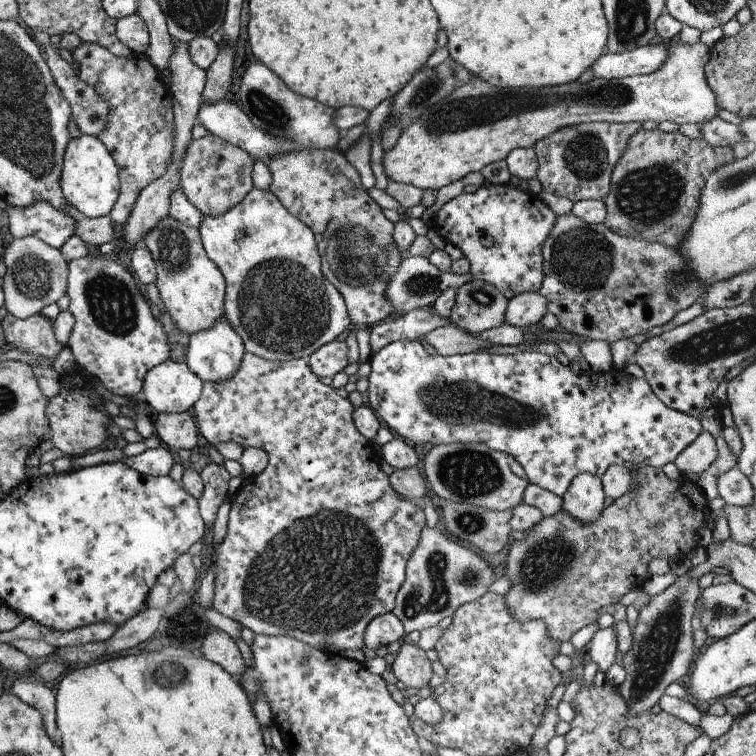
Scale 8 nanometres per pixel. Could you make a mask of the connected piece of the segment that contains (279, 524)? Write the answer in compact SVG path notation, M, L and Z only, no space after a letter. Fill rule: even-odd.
M253 187L233 208L216 217L203 217L199 226L201 245L207 258L217 266L224 285L224 318L243 342L244 354L241 363L231 378L220 382L203 382L199 399L193 404L194 422L199 434L215 447L219 442L235 442L241 447L261 448L267 454L267 466L256 476L244 480L239 489L229 497L229 519L225 537L213 548L212 560L215 562L213 576L212 609L223 617L230 618L255 635L284 635L295 638L312 648L324 650L331 645L336 650L361 649L364 644L362 635L368 623L381 614L392 613L394 600L405 580L405 564L419 542L421 530L425 527L423 508L420 502L403 499L388 484L388 476L381 470L377 447L367 441L354 428L353 406L347 398L341 398L330 386L323 386L314 376L306 360L319 346L332 342L350 325L345 304L337 290L329 284L320 272L319 254L313 232L305 226L273 196L270 190L262 191Z

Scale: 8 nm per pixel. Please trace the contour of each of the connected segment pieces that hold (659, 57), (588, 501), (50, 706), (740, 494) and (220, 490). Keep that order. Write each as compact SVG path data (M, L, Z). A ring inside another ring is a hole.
M655 40L622 53L603 52L590 66L593 77L620 79L635 75L648 75L656 71L666 61L671 42Z
M581 472L572 479L563 494L561 509L570 518L578 522L595 522L603 509L605 497L602 492L600 477Z
M21 676L13 679L12 688L9 690L24 704L35 708L41 714L41 720L43 720L43 726L49 740L53 744L58 743L59 733L55 723L54 691L41 682L31 684L31 682L27 682L25 677Z
M733 467L727 472L721 471L717 475L717 492L719 497L728 503L750 503L755 492L747 478Z
M211 462L201 470L200 478L203 490L196 500L197 510L205 529L211 530L218 507L228 498L226 492L229 474L222 465L217 466Z

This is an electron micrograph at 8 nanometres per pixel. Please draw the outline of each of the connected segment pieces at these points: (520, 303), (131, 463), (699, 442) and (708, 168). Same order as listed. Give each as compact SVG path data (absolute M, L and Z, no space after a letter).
M538 291L518 293L508 300L504 323L513 327L533 327L546 314L547 300Z
M160 446L149 448L138 456L122 461L139 474L153 477L167 476L169 470L173 468L173 464L176 463L170 452Z
M702 431L689 446L687 446L676 458L673 464L681 475L700 474L705 471L715 460L717 450L714 438Z
M658 129L635 131L626 142L626 147L617 159L610 174L610 185L603 198L606 208L603 224L613 233L632 235L651 243L661 243L665 246L679 246L681 238L689 230L695 212L698 198L712 170L726 165L733 160L731 147L714 147L707 144L701 137L687 138L678 130L664 132Z

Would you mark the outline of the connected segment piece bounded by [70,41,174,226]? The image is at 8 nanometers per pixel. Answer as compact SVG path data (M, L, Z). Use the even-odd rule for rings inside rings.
M88 42L70 52L73 66L87 86L91 86L107 104L107 122L97 137L111 154L118 170L119 190L108 214L115 224L124 224L140 190L166 171L174 147L172 94L160 72L144 55L120 57Z

